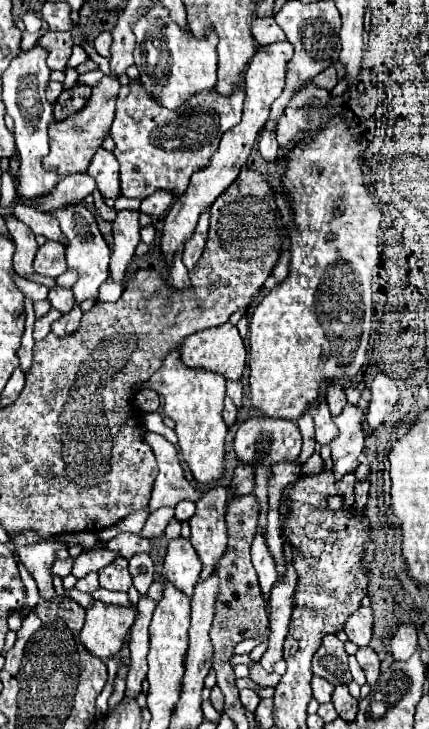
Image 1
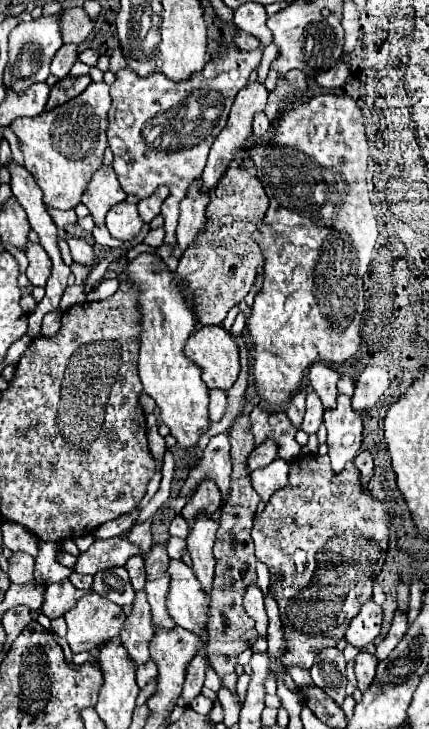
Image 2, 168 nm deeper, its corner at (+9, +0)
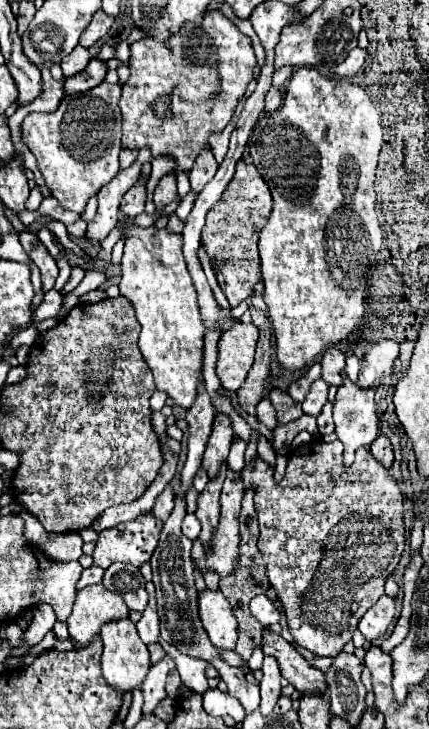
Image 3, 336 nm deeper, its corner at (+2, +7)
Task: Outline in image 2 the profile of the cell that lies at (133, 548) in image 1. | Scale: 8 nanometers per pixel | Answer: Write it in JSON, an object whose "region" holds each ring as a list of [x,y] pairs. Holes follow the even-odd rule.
{"region":[[[151,518],[145,520],[143,524],[137,524],[137,526],[129,532],[127,538],[129,538],[135,546],[139,546],[139,554],[145,556],[145,554],[149,552],[149,548],[151,548]]]}

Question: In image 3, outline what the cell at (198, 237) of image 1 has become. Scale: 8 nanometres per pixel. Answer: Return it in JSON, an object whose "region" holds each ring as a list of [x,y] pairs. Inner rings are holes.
{"region":[[[204,149],[204,151],[198,155],[198,159],[196,159],[196,163],[194,163],[192,171],[190,171],[192,191],[194,191],[196,195],[198,195],[198,193],[202,191],[202,187],[214,177],[216,169],[218,169],[218,163],[216,163],[216,159],[214,159],[212,149]]]}

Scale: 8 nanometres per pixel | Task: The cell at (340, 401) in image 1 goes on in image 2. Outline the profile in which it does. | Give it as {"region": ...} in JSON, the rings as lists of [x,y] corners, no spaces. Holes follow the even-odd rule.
{"region":[[[315,362],[315,366],[311,366],[311,370],[309,370],[309,380],[311,380],[313,390],[321,398],[323,406],[325,408],[333,408],[335,406],[335,398],[337,398],[339,374],[333,368],[329,368],[327,364]]]}

